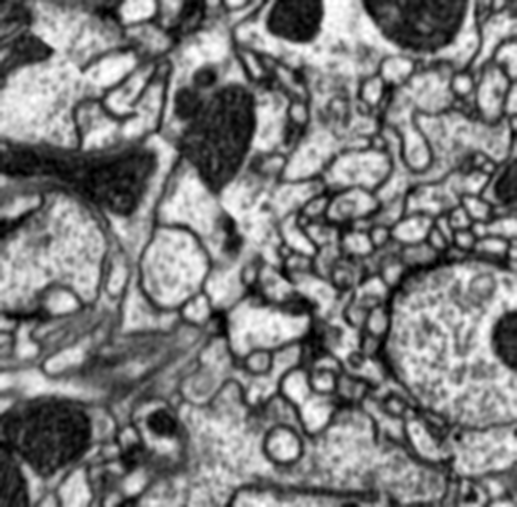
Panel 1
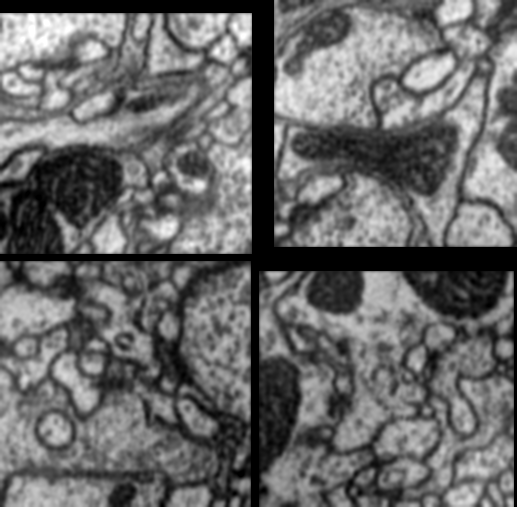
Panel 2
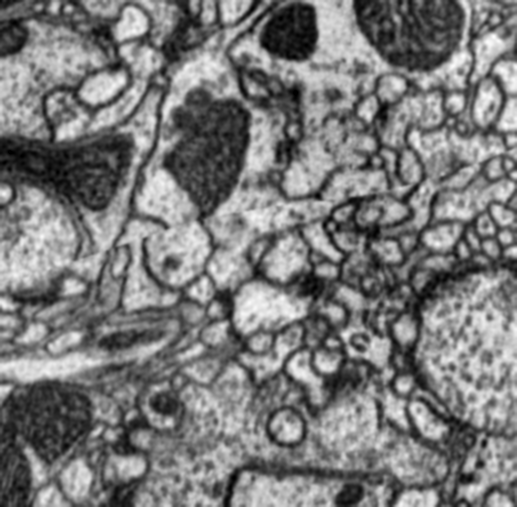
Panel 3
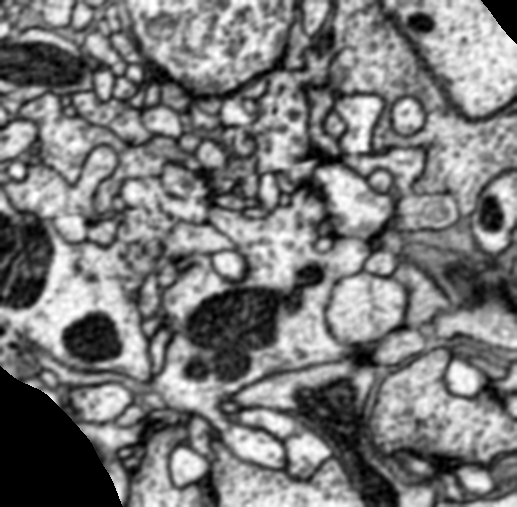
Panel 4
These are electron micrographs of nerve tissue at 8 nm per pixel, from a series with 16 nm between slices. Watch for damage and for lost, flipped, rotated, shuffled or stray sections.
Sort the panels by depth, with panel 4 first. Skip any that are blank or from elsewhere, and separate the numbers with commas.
4, 1, 2, 3

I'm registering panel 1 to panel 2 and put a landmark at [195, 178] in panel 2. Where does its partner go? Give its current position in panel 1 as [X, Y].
[163, 435]

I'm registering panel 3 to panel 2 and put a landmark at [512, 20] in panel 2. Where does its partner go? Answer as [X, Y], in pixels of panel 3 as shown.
[189, 40]

